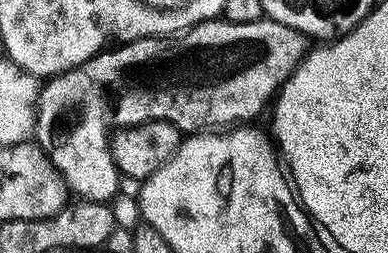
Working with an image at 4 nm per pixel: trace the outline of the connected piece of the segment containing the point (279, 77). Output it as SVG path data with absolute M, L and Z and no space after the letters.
M215 19L212 21L204 21L200 25L193 25L191 29L185 30L177 35L167 35L160 38L141 37L139 41L128 41L119 44L117 47L114 47L118 49L112 50L111 53L109 53L109 51L97 53L90 61L85 61L82 65L78 65L74 69L68 70L66 73L60 73L56 77L49 78L49 80L41 86L38 95L38 116L36 121L39 126L50 125L57 117L64 116L69 109L78 109L81 105L84 112L90 113L67 135L67 137L62 137L54 146L49 146L48 152L51 161L57 166L58 172L61 173L71 194L78 193L74 195L88 201L101 201L104 203L115 196L115 193L118 191L116 189L119 181L114 168L114 158L111 156L111 150L108 148L108 133L106 137L106 124L109 123L110 117L106 113L100 114L99 117L94 114L101 111L102 100L104 100L105 97L115 105L114 117L116 120L120 121L118 123L124 127L127 125L140 125L145 121L171 121L183 134L193 135L199 131L209 130L211 127L230 127L235 123L246 123L249 122L246 121L249 117L256 116L257 113L265 107L266 100L268 100L268 105L271 98L281 90L282 84L294 74L294 70L298 68L299 63L302 62L308 54L308 46L306 47L306 44L308 44L308 38L305 33L296 31L292 27L288 27L279 21L271 21L269 19L253 21L252 23L232 23L225 19Z

